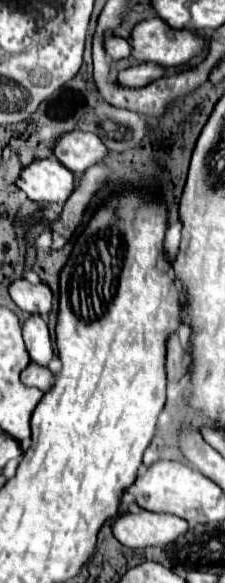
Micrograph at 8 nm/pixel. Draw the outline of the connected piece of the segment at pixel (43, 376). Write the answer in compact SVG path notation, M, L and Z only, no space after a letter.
M28 364L28 368L22 372L22 382L26 386L36 386L38 390L46 392L52 382L54 382L54 374L48 366L40 366L40 364Z

